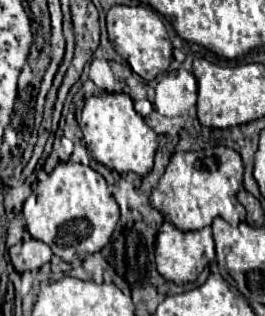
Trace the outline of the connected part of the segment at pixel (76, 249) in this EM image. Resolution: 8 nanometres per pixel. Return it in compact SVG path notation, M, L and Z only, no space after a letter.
M80 162L58 164L50 172L48 180L40 182L26 198L22 212L32 238L46 242L60 260L70 264L84 260L88 254L100 252L108 244L120 220L120 208L108 192L102 174Z

